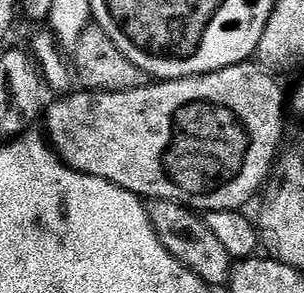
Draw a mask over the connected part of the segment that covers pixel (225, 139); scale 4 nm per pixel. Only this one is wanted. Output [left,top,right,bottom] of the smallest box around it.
[46,63,286,213]

